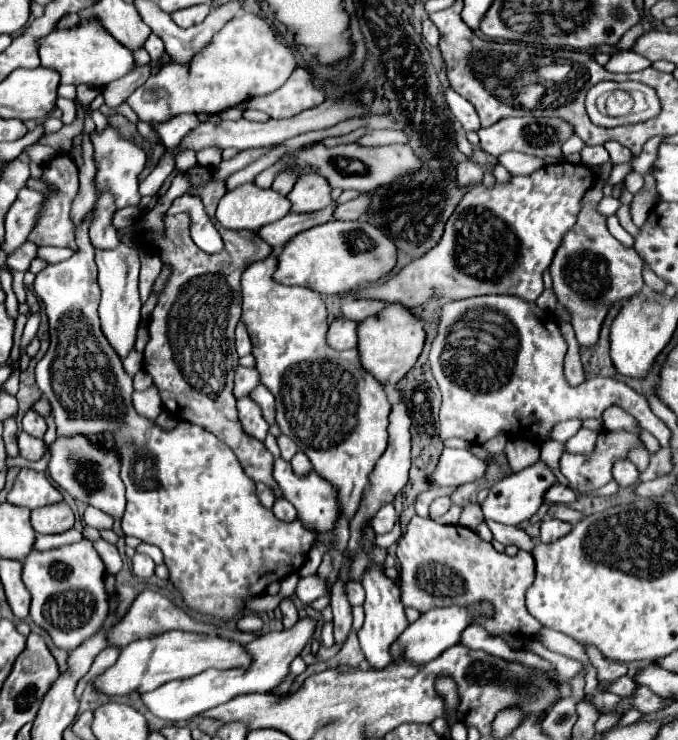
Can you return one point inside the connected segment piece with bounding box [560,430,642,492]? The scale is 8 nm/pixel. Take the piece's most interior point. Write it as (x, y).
(586, 473)

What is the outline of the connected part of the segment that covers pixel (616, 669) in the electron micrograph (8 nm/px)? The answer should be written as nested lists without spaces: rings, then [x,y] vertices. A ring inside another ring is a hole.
[[[586,648],[590,662],[594,662],[598,670],[598,690],[606,690],[612,682],[616,682],[620,676],[626,674],[626,664],[624,662],[614,662],[604,658],[596,648]]]

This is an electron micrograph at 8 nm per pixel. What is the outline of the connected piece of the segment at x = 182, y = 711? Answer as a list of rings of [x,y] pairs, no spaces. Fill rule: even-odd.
[[[304,618],[298,620],[292,628],[282,630],[282,632],[266,632],[256,636],[250,644],[246,644],[246,652],[250,656],[250,666],[248,668],[230,668],[230,670],[206,670],[198,676],[192,676],[188,680],[172,680],[170,684],[164,684],[162,688],[148,692],[142,696],[144,704],[152,714],[156,714],[162,720],[168,722],[180,722],[180,720],[190,720],[210,708],[216,708],[224,704],[226,700],[232,700],[240,694],[254,694],[254,692],[270,692],[278,684],[282,684],[288,676],[290,662],[300,654],[304,644],[312,638],[314,634],[314,620]]]

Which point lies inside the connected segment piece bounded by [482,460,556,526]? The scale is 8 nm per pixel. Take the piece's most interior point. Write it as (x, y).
(516, 498)

